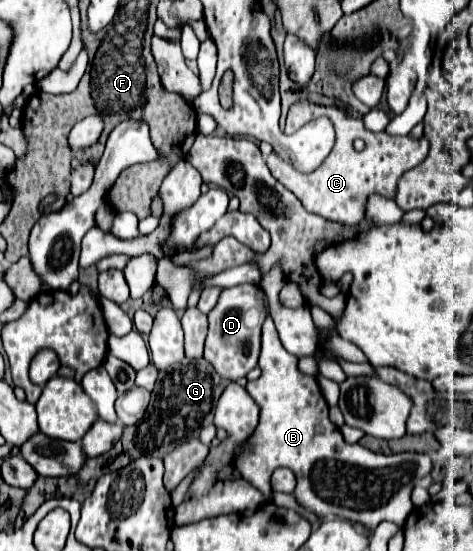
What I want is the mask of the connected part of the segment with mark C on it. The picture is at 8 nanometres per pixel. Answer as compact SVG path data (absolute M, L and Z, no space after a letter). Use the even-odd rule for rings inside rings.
M300 100L288 110L284 132L294 134L306 122L320 118L320 116L330 118L330 122L334 124L334 130L336 130L336 144L334 144L332 152L328 154L328 158L324 160L324 164L318 170L314 170L312 174L302 174L302 172L296 172L294 168L290 168L290 164L282 164L282 160L278 160L278 156L270 154L268 168L270 168L272 176L280 184L284 184L302 202L302 206L308 212L318 214L330 222L358 224L364 218L366 198L372 192L382 194L386 198L394 198L394 188L396 188L398 176L402 176L402 172L418 166L422 162L422 158L426 158L428 142L426 142L426 138L412 140L410 136L388 136L386 132L372 134L364 128L362 120L350 118L344 110L338 110L332 106L316 106L316 104L310 104L308 100ZM356 138L362 138L366 142L366 148L362 152L356 152L352 146L352 142Z

